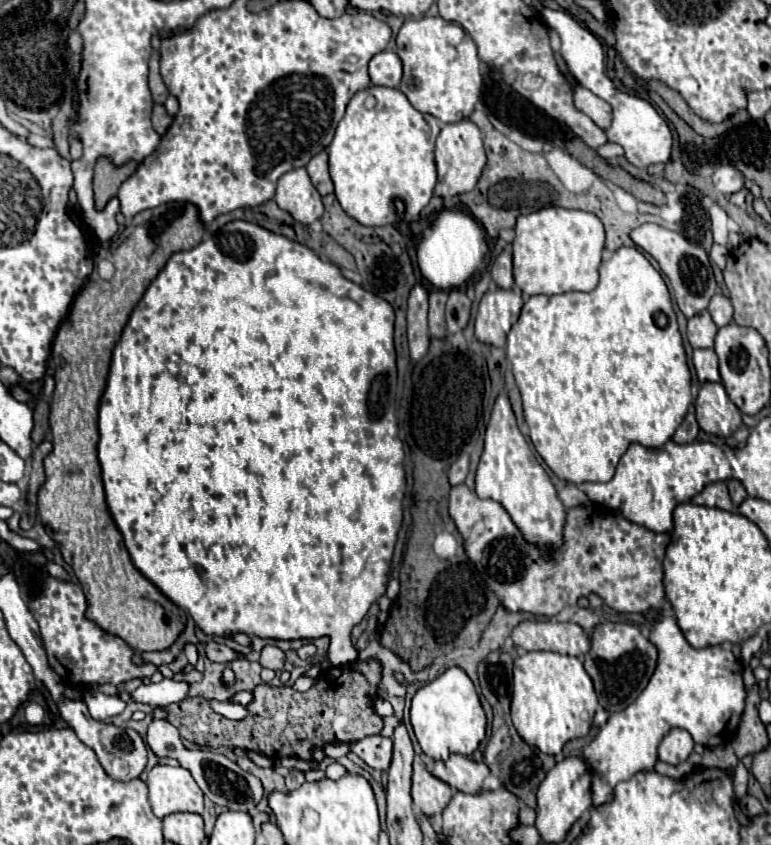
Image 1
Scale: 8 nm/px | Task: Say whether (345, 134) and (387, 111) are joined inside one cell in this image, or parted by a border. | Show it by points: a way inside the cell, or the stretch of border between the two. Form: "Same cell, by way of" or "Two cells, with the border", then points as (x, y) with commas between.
Same cell, by way of (370, 125)

